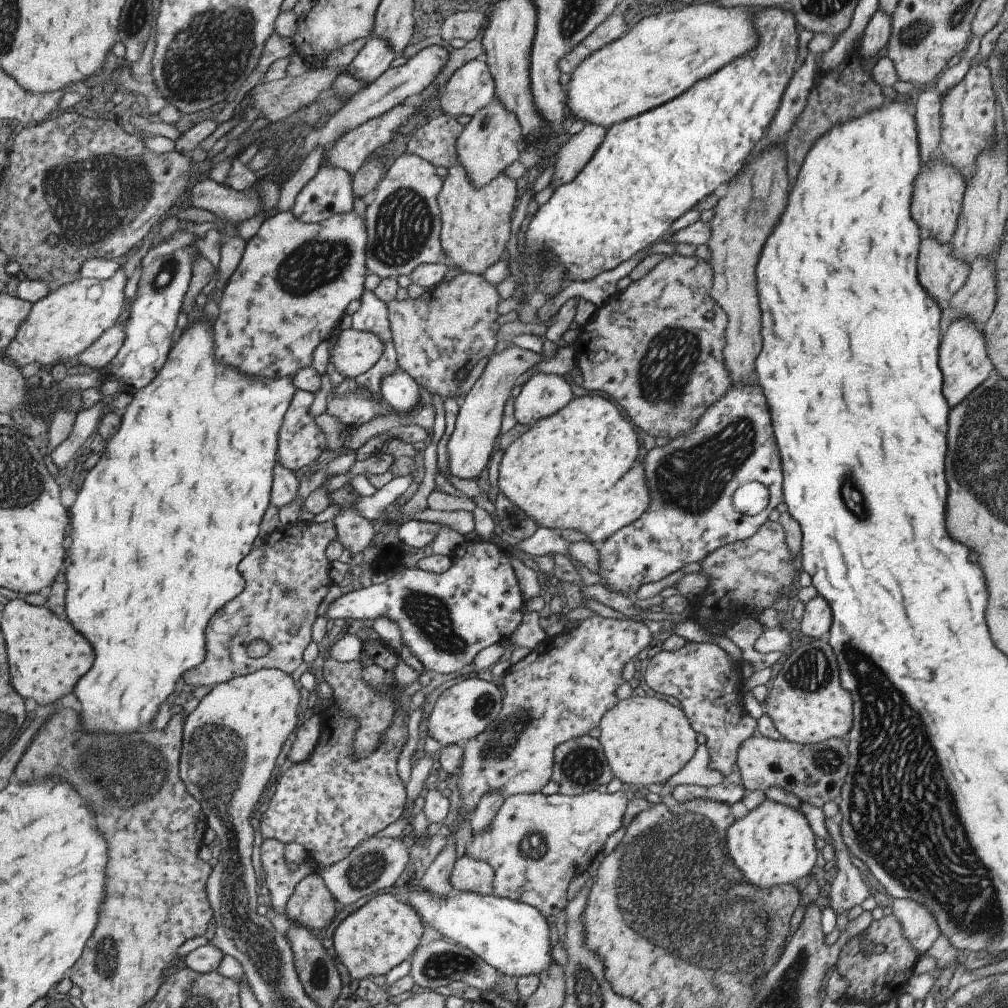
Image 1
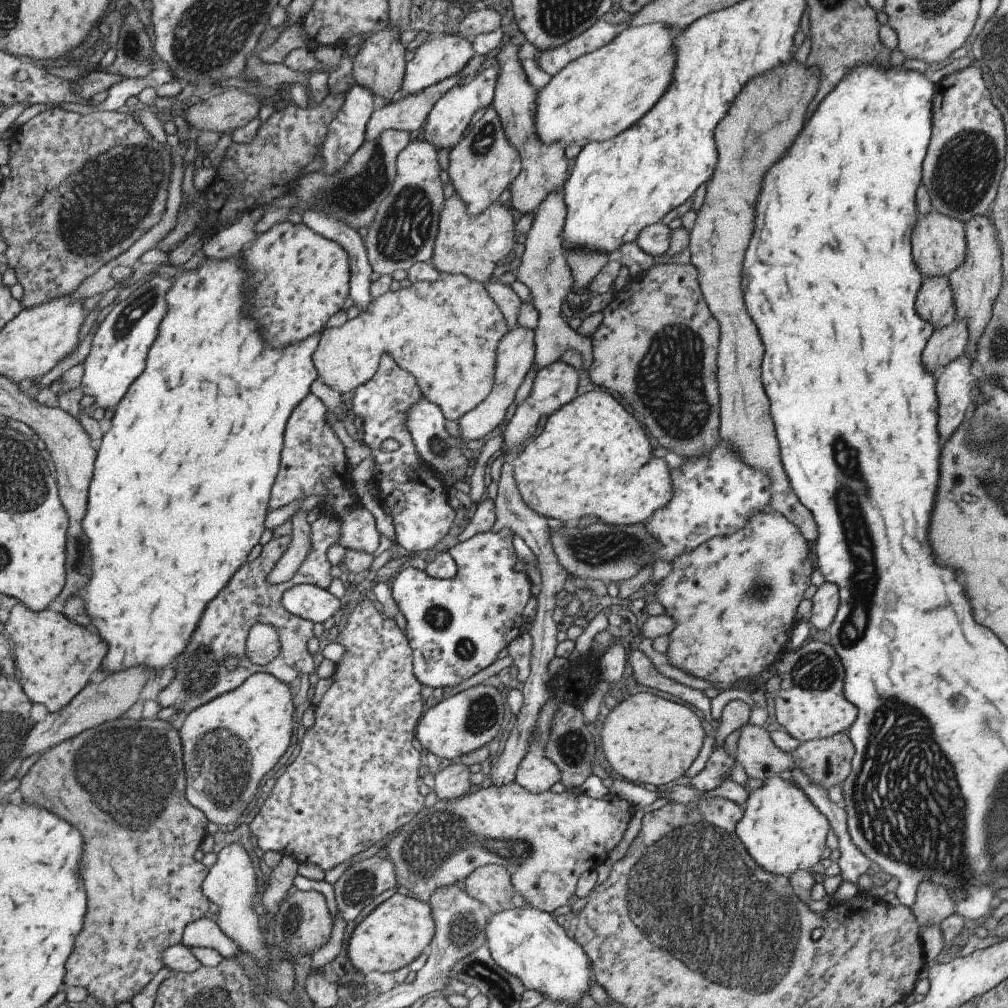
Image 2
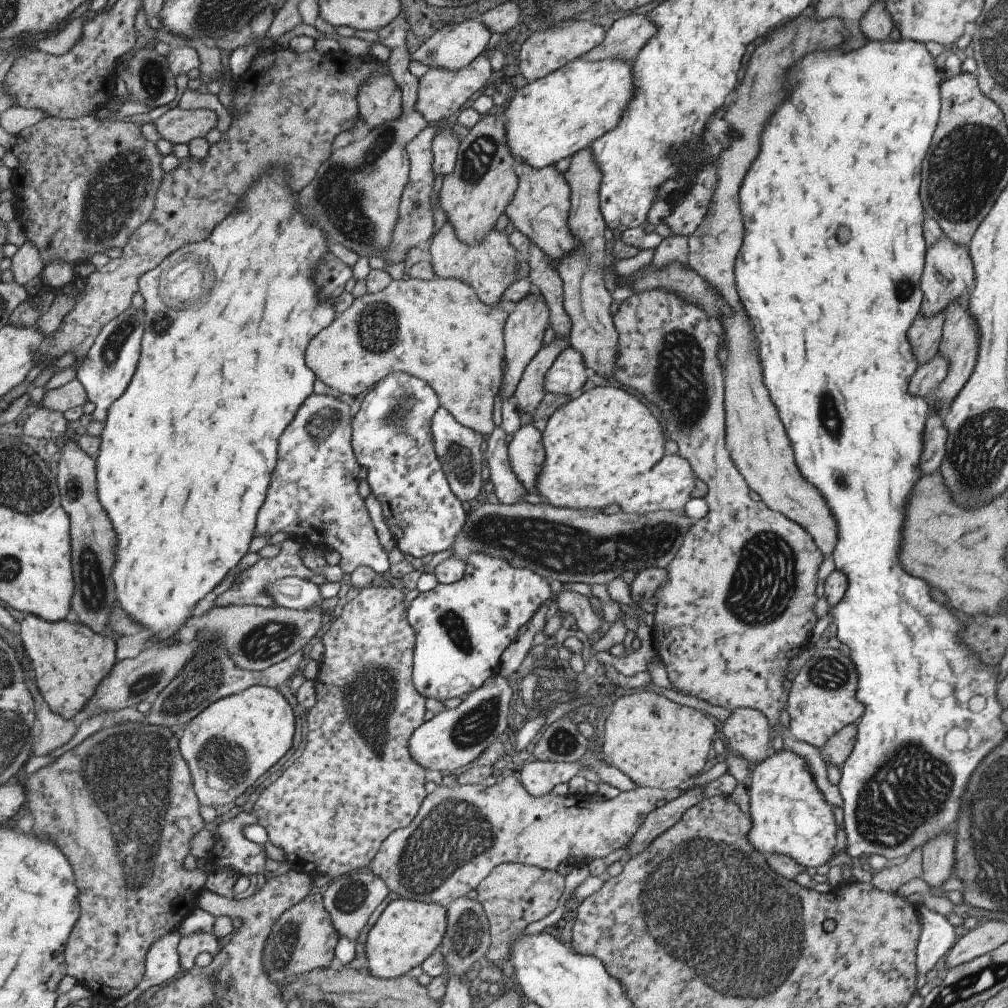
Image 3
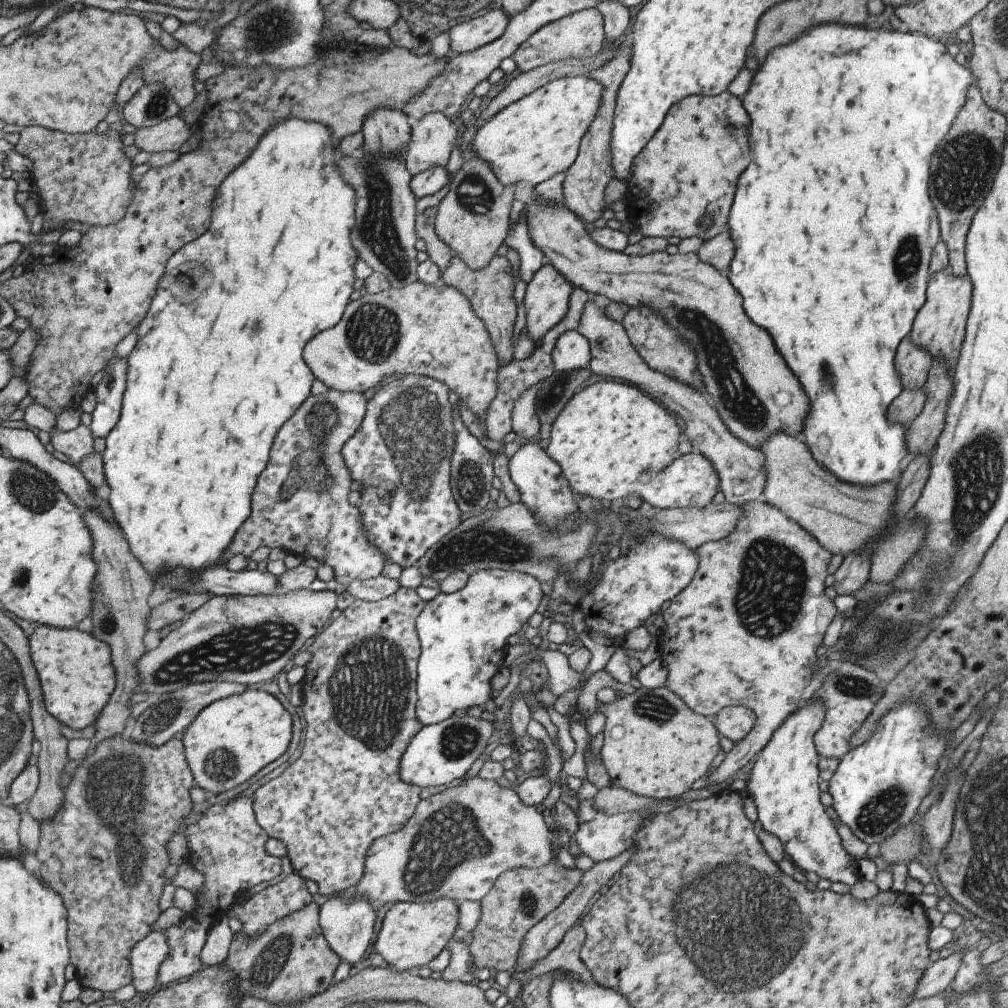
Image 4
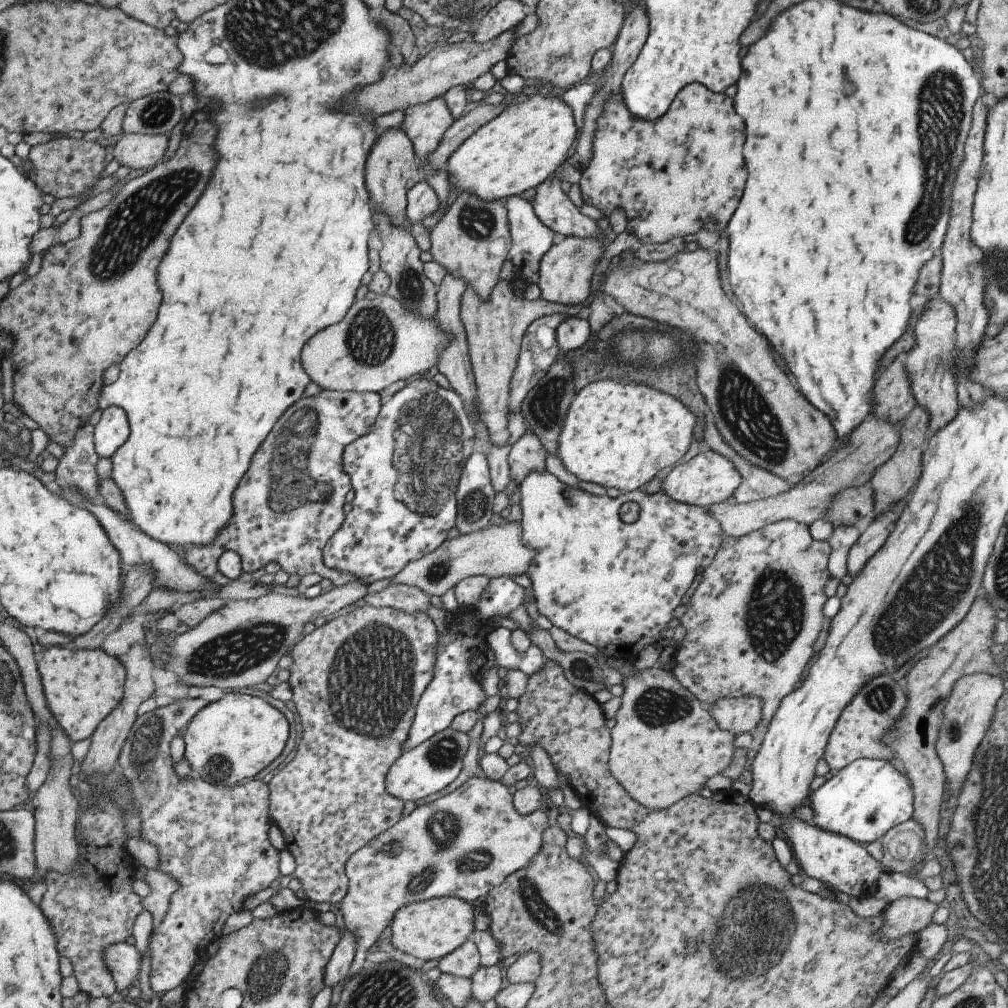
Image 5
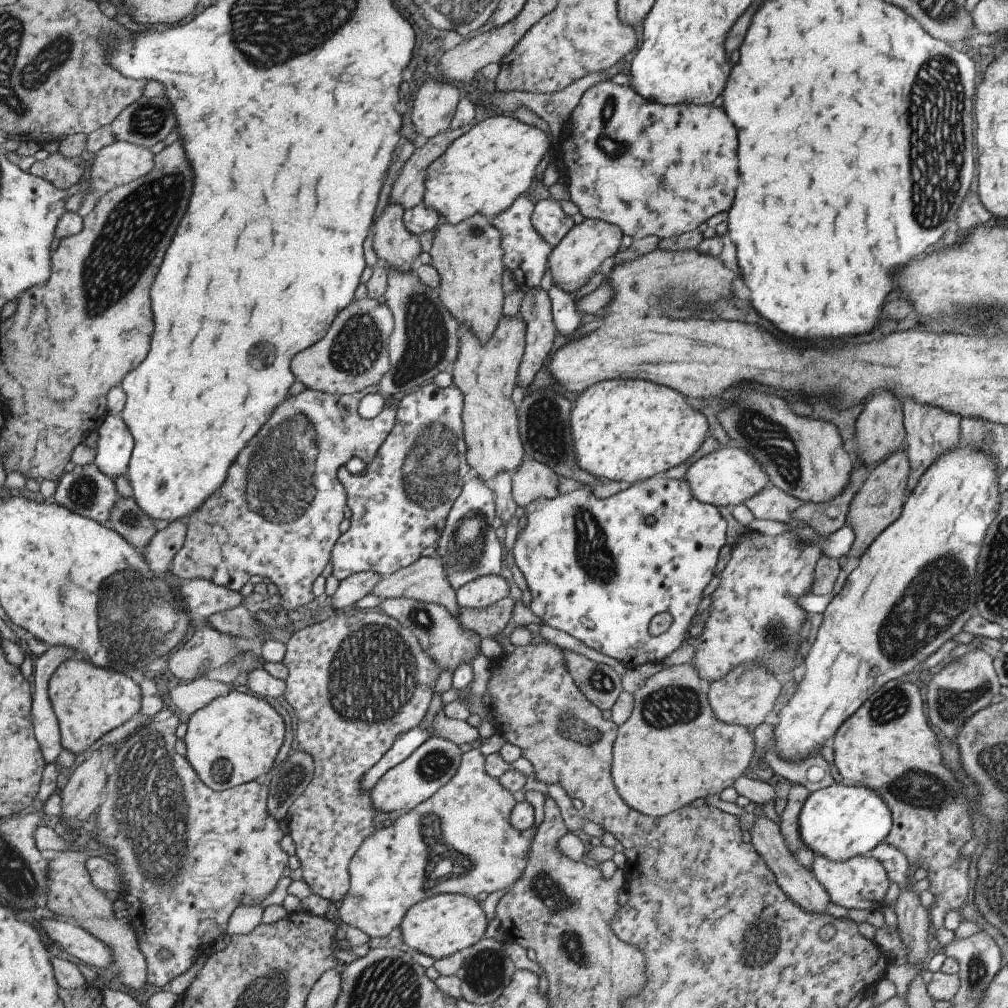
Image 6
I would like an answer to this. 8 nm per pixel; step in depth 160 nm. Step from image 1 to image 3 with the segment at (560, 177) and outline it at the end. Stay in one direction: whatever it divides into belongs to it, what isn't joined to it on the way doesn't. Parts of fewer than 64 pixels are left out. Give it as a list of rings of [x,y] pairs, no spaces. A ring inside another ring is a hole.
[[[555,337],[548,346],[540,348],[525,365],[512,394],[516,412],[531,416],[541,402],[544,392],[544,378],[555,360],[556,354],[567,346],[567,337]]]

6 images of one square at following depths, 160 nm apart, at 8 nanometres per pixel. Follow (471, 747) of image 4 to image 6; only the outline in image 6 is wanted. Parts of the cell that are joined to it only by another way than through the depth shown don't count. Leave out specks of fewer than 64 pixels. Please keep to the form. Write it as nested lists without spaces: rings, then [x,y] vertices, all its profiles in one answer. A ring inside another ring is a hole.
[[[427,737],[403,762],[382,774],[370,788],[372,806],[380,812],[407,812],[429,798],[455,774],[460,763],[459,747],[439,737]]]

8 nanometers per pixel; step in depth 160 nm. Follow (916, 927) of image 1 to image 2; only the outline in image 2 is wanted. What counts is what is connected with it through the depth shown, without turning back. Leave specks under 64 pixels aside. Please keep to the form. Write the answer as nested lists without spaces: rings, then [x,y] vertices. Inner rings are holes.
[[[921,880],[916,886],[916,897],[912,908],[918,926],[927,923],[940,923],[954,912],[954,902],[942,884]]]

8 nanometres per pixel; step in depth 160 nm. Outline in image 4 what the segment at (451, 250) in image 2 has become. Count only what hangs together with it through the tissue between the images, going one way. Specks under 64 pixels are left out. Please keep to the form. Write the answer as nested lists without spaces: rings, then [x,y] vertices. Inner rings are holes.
[[[453,254],[450,257],[447,269],[441,274],[441,283],[456,288],[468,300],[472,312],[482,320],[485,330],[488,332],[493,350],[496,354],[498,366],[506,365],[513,359],[513,344],[511,344],[511,332],[515,324],[516,304],[513,301],[513,279],[511,268],[505,257],[496,255],[489,260],[489,264],[472,271],[460,258]]]

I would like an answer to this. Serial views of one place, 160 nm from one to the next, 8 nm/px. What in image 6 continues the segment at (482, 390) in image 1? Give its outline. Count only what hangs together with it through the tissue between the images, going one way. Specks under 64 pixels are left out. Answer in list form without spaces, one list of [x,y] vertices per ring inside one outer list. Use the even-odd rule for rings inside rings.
[[[583,219],[581,223],[574,224],[548,254],[551,285],[575,294],[594,272],[602,269],[614,256],[621,238],[623,234],[617,226],[602,220]]]

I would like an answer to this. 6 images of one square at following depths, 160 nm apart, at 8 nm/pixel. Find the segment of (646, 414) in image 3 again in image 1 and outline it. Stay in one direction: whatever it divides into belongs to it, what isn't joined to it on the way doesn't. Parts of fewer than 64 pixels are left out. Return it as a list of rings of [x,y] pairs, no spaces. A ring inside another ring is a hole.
[[[599,394],[573,397],[564,408],[541,418],[509,444],[499,462],[497,488],[537,527],[579,530],[585,535],[585,541],[597,545],[637,520],[649,505],[643,466],[635,463],[638,448],[631,424],[621,416],[617,406],[611,404],[611,400]]]

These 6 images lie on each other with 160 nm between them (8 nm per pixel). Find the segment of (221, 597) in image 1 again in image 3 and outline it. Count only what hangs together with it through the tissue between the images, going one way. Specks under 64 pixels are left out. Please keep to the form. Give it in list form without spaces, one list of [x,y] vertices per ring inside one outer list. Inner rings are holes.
[[[269,167],[269,172],[261,174],[253,186],[247,188],[241,196],[239,206],[219,222],[205,240],[189,243],[168,254],[159,265],[148,270],[139,278],[138,292],[143,298],[143,324],[145,346],[140,346],[141,366],[137,366],[137,378],[129,386],[129,394],[110,406],[108,419],[100,439],[102,440],[98,456],[98,491],[104,509],[109,512],[115,530],[119,532],[119,562],[113,570],[119,594],[119,606],[129,616],[151,630],[159,642],[171,636],[183,622],[187,622],[189,608],[195,606],[229,570],[234,570],[241,557],[248,552],[249,541],[254,536],[255,514],[265,498],[271,470],[275,466],[277,438],[285,426],[293,420],[301,403],[312,393],[316,376],[303,364],[303,350],[307,342],[320,330],[323,330],[336,316],[331,301],[317,302],[317,286],[311,282],[311,272],[323,260],[327,252],[327,240],[319,226],[311,226],[303,220],[301,212],[293,206],[297,204],[297,194],[289,192],[285,180],[290,178],[284,168]]]

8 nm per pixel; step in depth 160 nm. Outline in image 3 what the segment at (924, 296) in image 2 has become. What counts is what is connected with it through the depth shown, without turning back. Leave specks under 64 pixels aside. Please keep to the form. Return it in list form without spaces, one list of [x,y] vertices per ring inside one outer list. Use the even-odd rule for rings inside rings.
[[[943,313],[926,318],[915,318],[907,330],[909,346],[913,346],[915,362],[927,364],[938,352],[940,334],[944,321]]]

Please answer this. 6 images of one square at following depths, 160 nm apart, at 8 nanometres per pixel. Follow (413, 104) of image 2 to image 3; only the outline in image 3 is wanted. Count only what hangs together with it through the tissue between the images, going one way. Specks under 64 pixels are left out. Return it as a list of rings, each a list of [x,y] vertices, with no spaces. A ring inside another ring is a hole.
[[[485,53],[478,54],[470,64],[459,70],[448,71],[442,68],[431,67],[423,76],[418,78],[414,107],[423,115],[427,122],[447,120],[453,116],[477,90],[485,86],[485,82],[492,72],[492,66]]]

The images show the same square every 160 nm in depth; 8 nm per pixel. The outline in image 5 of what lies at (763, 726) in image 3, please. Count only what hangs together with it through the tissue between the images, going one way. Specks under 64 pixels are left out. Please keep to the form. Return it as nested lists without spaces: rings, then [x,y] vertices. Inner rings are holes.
[[[757,697],[720,698],[708,708],[721,730],[736,734],[749,732],[760,722],[762,700]]]

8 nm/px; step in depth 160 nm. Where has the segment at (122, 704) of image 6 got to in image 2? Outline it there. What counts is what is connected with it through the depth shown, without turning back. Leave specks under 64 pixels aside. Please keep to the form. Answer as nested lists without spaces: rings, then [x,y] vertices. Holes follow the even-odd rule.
[[[18,602],[9,612],[6,632],[15,646],[15,660],[21,680],[25,682],[29,698],[33,702],[42,703],[50,712],[56,713],[64,709],[89,684],[93,672],[97,672],[109,652],[109,644],[99,636],[87,630],[85,626],[75,624],[67,615],[51,609],[32,611],[25,603]]]

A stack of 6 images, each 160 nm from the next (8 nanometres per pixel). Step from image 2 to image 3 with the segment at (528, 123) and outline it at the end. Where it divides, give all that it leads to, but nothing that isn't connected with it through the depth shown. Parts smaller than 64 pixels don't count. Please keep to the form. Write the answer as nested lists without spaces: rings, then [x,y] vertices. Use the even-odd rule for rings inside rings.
[[[517,157],[513,158],[513,172],[518,178],[518,185],[513,198],[505,207],[504,213],[509,220],[510,231],[524,236],[529,242],[536,244],[555,265],[560,259],[569,255],[580,244],[568,229],[568,210],[570,192],[562,174],[558,174],[555,166],[534,169]]]

